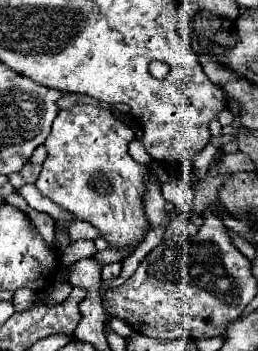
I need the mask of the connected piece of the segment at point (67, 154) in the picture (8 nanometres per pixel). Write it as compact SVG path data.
M92 104L60 110L44 144L48 158L36 182L36 188L54 204L96 226L112 248L140 242L148 228L142 210L146 168L130 158L130 140L134 140L134 130L110 110Z

